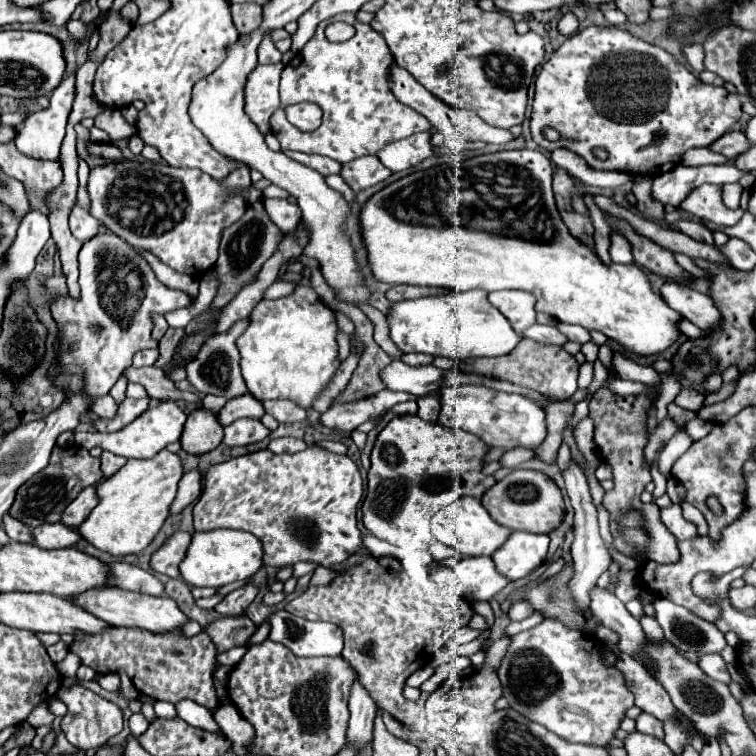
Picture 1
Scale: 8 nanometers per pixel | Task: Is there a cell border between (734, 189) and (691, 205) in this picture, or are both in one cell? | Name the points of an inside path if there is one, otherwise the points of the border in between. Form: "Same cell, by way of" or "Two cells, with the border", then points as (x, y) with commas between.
Two cells, with the border (722, 185), (722, 201), (725, 203), (726, 206), (728, 206), (732, 210), (740, 209)

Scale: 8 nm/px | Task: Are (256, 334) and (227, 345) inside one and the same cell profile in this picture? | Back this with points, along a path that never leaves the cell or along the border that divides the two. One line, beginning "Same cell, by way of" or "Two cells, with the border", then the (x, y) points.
Two cells, with the border (250, 317), (247, 331), (238, 339), (238, 347), (241, 353), (240, 365), (243, 378), (251, 394)

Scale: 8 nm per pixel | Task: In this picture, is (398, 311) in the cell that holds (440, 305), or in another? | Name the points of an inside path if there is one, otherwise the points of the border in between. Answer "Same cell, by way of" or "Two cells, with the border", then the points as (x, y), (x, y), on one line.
Same cell, by way of (419, 311)

